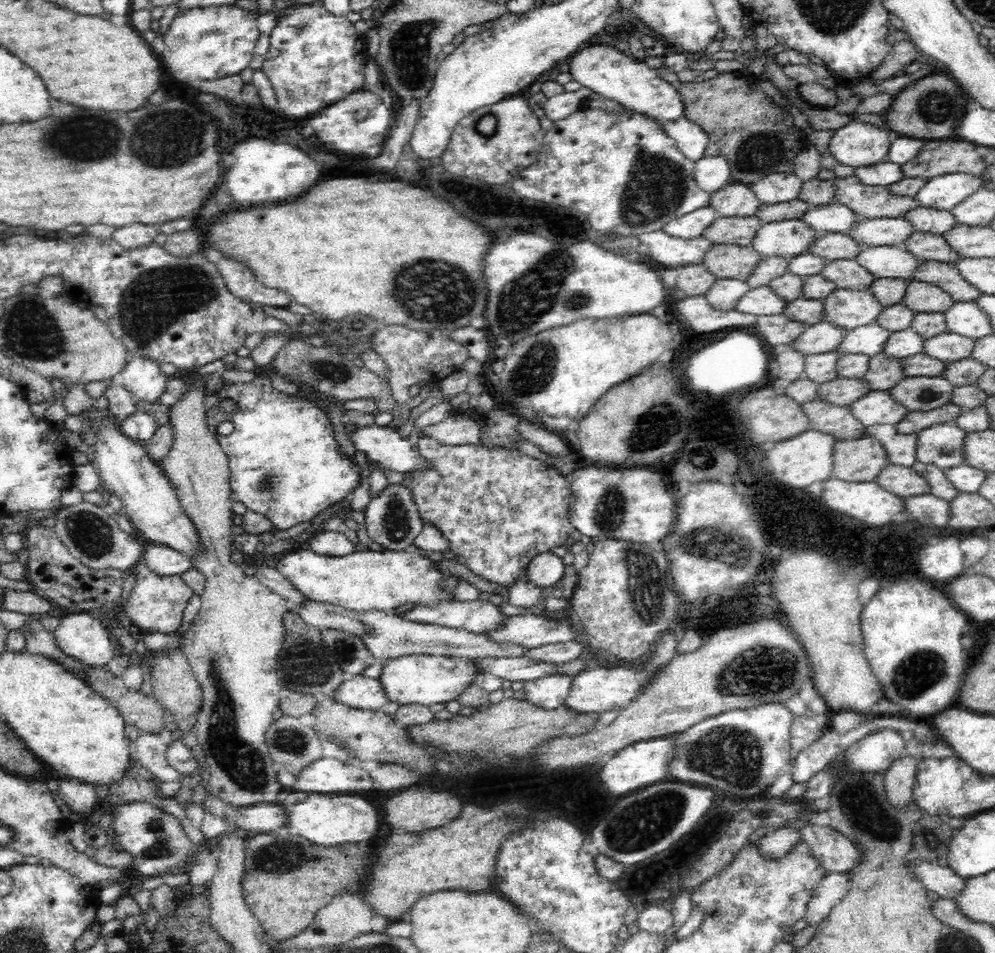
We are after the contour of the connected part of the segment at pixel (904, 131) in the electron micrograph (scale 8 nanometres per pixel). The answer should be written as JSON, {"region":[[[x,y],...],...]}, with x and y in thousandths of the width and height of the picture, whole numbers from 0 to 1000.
{"region":[[[953,76],[940,77],[925,82],[911,89],[898,100],[894,111],[888,120],[888,127],[893,137],[907,144],[929,146],[931,148],[952,147],[961,145],[965,126],[971,120],[971,111],[976,107],[973,98],[967,95],[963,85]]]}

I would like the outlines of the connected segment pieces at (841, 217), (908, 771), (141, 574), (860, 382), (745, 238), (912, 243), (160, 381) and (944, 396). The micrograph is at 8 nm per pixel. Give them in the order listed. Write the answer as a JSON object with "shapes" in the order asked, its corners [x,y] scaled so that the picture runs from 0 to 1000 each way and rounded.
{"shapes":[[[[834,212],[824,216],[815,216],[815,220],[806,227],[810,234],[822,243],[822,248],[828,244],[853,246],[858,235],[866,230],[862,224],[844,212]]],[[[909,793],[888,808],[890,835],[896,845],[910,847],[917,842],[917,828],[922,812],[922,804],[929,793]]],[[[143,587],[135,594],[137,609],[127,630],[127,644],[133,655],[139,657],[144,666],[153,664],[177,665],[184,651],[185,639],[189,630],[195,623],[181,603],[159,604],[148,598]]],[[[842,396],[824,403],[822,419],[842,426],[855,426],[876,410],[874,402],[868,397]]],[[[760,227],[722,228],[706,247],[712,249],[718,256],[756,258],[756,254],[758,254],[758,250],[766,237],[766,231]]],[[[922,241],[909,254],[909,259],[931,274],[945,274],[959,278],[969,273],[969,268],[961,263],[955,257],[953,249],[948,246]]],[[[134,374],[123,388],[120,400],[134,416],[136,422],[161,422],[161,416],[167,411],[169,395],[161,387],[161,382]]],[[[912,395],[894,412],[916,431],[931,432],[955,423],[961,406],[949,396]]]]}

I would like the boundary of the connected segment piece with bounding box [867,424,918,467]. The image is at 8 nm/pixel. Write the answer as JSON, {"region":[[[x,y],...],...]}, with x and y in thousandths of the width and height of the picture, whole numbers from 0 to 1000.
{"region":[[[872,446],[871,458],[878,459],[888,466],[896,487],[916,490],[921,481],[921,466],[923,456],[905,455],[901,446]]]}

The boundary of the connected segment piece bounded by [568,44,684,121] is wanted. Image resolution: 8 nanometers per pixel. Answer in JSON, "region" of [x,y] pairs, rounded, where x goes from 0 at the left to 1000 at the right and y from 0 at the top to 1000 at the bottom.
{"region":[[[590,46],[571,66],[573,78],[585,90],[624,109],[627,114],[635,114],[663,127],[678,127],[687,121],[687,106],[680,89],[661,81],[658,72],[651,70],[647,63],[629,59],[617,48]]]}

